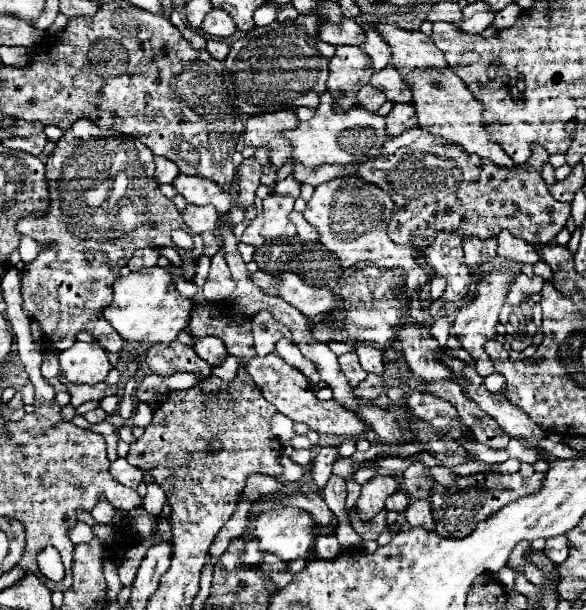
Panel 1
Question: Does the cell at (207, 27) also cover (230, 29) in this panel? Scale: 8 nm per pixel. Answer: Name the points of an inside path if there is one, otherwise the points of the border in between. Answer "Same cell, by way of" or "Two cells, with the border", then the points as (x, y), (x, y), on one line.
Same cell, by way of (219, 29)

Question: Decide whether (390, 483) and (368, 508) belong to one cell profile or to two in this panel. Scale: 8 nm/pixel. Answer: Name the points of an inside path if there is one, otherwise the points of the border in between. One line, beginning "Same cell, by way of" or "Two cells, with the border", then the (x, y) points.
Same cell, by way of (371, 491)

